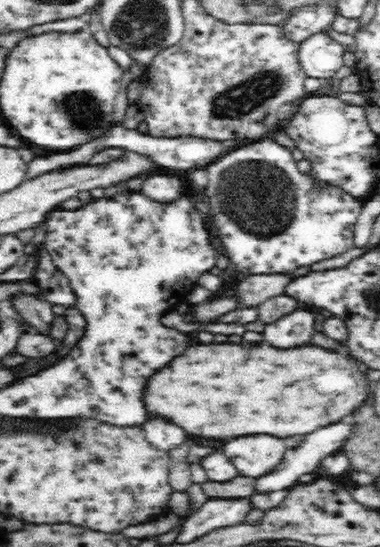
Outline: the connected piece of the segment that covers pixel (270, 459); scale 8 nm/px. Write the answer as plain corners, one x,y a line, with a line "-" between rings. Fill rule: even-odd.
265,433
235,437
223,445
223,453
239,469
240,475
254,478
271,473
283,461
285,451
283,439

